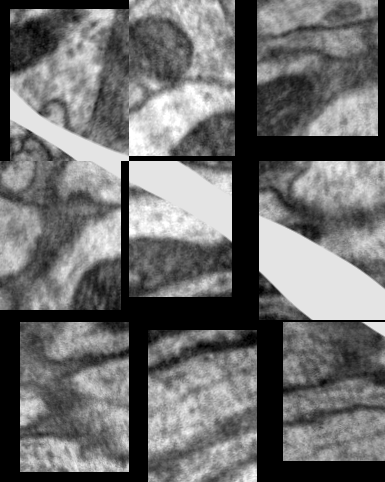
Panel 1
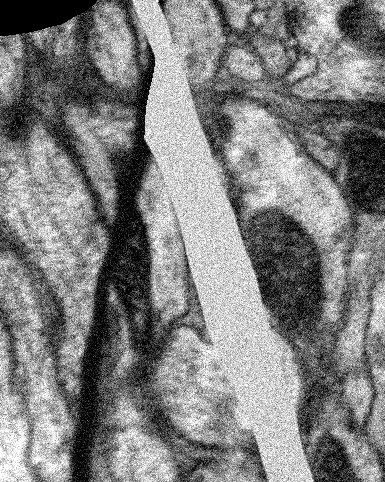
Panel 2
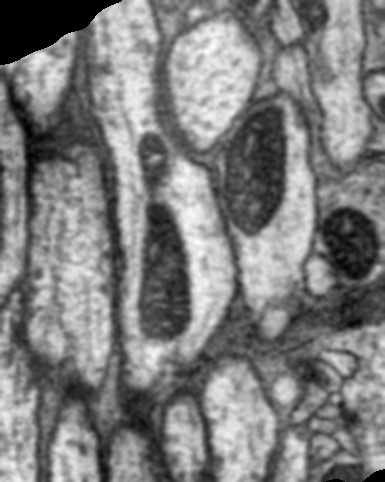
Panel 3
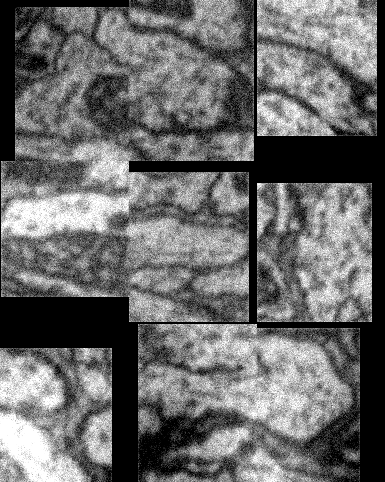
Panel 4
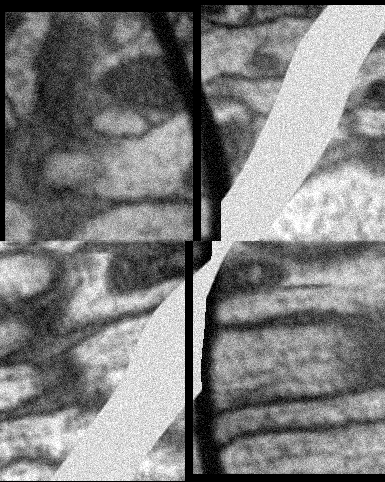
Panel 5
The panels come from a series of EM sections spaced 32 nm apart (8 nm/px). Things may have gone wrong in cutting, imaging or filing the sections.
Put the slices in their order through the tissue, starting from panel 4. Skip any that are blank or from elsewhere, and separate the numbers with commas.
4, 2, 1, 5, 3

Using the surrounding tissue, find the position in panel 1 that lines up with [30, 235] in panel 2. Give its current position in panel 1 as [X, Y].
[156, 440]

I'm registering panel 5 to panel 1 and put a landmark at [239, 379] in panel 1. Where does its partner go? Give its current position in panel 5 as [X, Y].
[252, 357]

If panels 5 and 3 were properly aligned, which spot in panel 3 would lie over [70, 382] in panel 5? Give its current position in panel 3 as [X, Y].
[64, 394]

